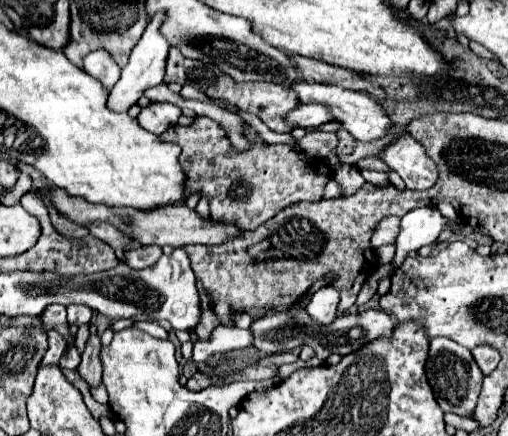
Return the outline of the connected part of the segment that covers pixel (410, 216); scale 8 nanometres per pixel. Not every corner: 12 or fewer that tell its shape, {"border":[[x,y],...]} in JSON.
{"border":[[434,206],[414,208],[402,216],[396,270],[408,252],[432,244],[444,226],[460,232],[464,220],[450,222]]}

